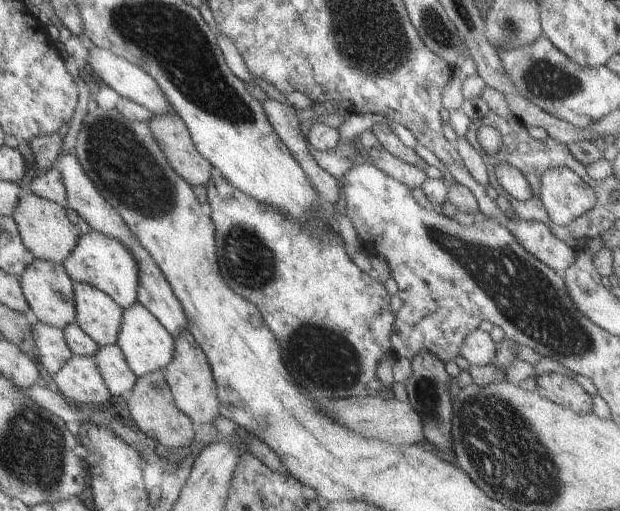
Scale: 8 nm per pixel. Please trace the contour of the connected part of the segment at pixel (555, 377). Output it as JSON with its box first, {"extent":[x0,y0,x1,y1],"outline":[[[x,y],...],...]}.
{"extent":[536,372,594,412],"outline":[[[545,372],[536,375],[537,393],[555,404],[569,408],[573,412],[592,412],[594,401],[573,378],[563,374]]]}

